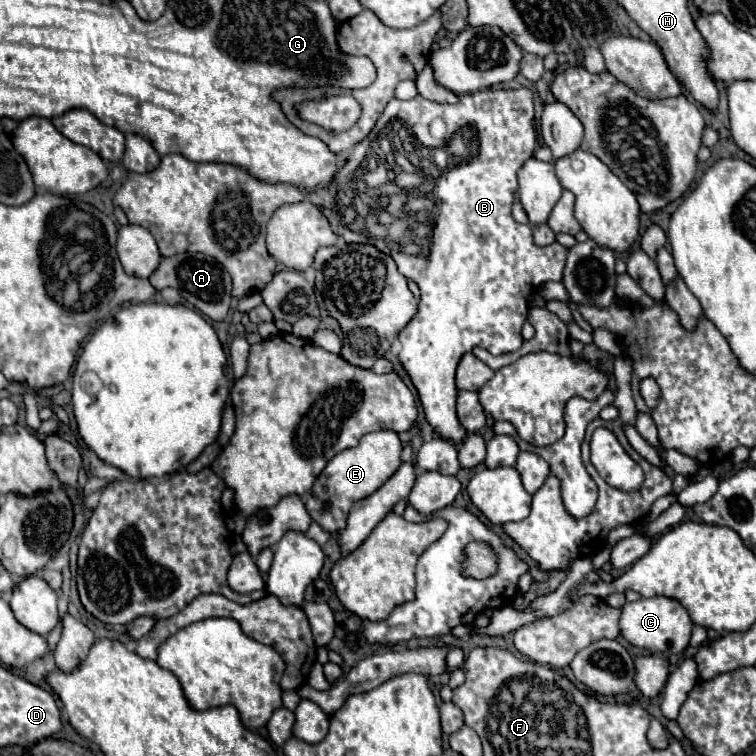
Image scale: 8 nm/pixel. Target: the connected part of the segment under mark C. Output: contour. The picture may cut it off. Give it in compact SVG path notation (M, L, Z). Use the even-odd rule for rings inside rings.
M655 596L655 598L641 598L637 602L627 602L621 608L621 634L623 638L643 650L649 652L661 652L665 656L671 654L681 654L691 640L691 630L693 630L693 622L687 614L687 610L671 598L665 596Z

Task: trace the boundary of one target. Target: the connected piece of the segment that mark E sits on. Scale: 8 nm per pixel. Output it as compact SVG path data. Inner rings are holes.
M379 430L363 436L359 446L339 452L327 462L313 488L303 496L309 516L329 534L339 534L347 526L347 516L357 500L371 496L401 466L401 442L395 432Z

